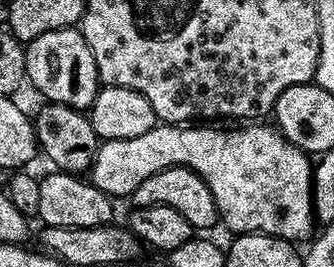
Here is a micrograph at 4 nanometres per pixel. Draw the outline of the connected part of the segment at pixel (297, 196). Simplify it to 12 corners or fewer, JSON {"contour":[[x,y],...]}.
{"contour":[[158,122],[101,141],[88,179],[130,198],[187,168],[231,233],[299,242],[312,160],[262,123]]}

